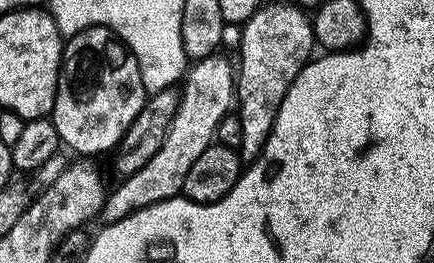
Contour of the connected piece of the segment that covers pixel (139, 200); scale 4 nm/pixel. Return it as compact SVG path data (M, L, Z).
M222 54L206 56L203 60L195 60L189 65L181 87L181 96L174 121L170 123L168 134L164 138L164 146L148 158L148 162L136 174L125 177L107 195L100 213L106 224L116 222L128 214L165 200L173 200L184 186L184 178L188 178L188 170L196 163L196 158L204 154L210 145L215 143L220 122L231 111L236 100L236 68L222 57Z

